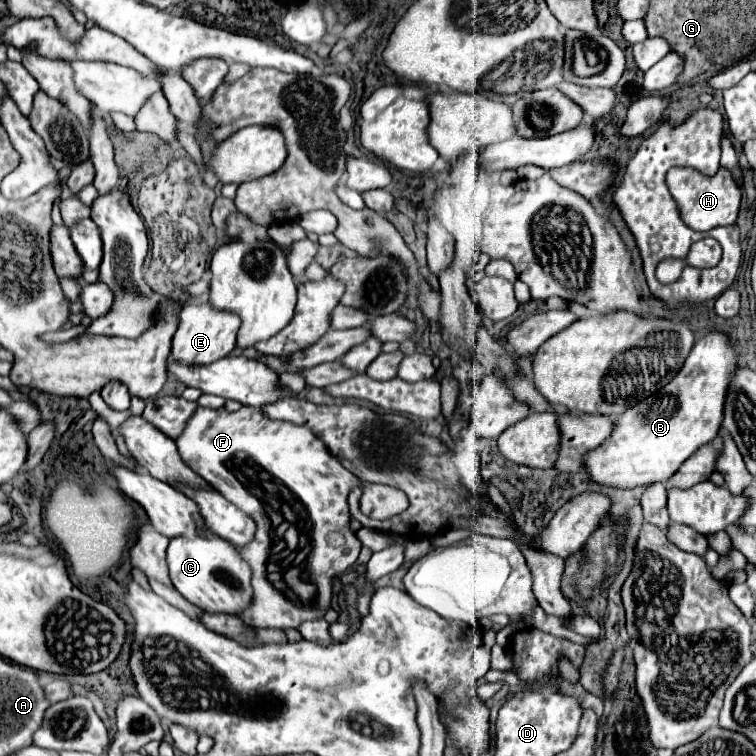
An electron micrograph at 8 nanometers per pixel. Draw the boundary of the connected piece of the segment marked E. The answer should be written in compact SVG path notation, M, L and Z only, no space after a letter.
M188 299L180 311L180 325L172 337L172 357L184 363L212 363L226 357L236 347L236 335L240 329L240 317L232 311L212 309L210 303Z

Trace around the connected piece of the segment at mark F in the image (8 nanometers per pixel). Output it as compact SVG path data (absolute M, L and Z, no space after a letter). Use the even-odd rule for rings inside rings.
M198 407L194 415L186 421L184 431L176 439L178 453L182 461L200 475L208 485L218 489L228 501L232 501L236 507L240 507L244 513L248 513L256 521L256 535L250 543L244 547L238 547L240 557L250 565L252 569L252 603L240 613L238 617L252 627L276 627L276 629L288 629L298 627L302 621L310 619L322 619L326 609L330 607L332 599L332 579L346 571L360 553L360 541L350 531L350 513L348 513L348 495L352 487L362 489L362 513L372 519L388 519L396 513L404 511L408 507L408 499L398 489L392 489L388 485L374 485L366 483L362 485L362 479L354 477L348 469L342 467L324 447L324 443L310 433L304 427L282 423L282 421L268 421L258 407L242 407L240 411L228 413L226 409L206 409ZM294 517L298 517L298 539L306 539L306 549L296 547L296 543L288 543L286 537L278 535L278 527L290 521L294 525ZM290 579L300 587L300 583L312 585L316 591L300 599L290 589Z

